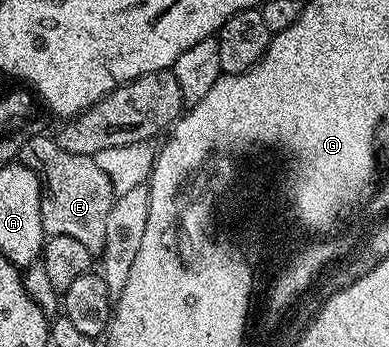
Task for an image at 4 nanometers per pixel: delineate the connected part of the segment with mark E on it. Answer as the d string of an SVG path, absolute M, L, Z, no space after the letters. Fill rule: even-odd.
M90 154L70 155L67 170L52 182L44 181L41 186L41 224L47 236L73 236L85 244L93 256L102 255L105 248L105 219L109 208L113 208L116 193L109 176L94 162Z

